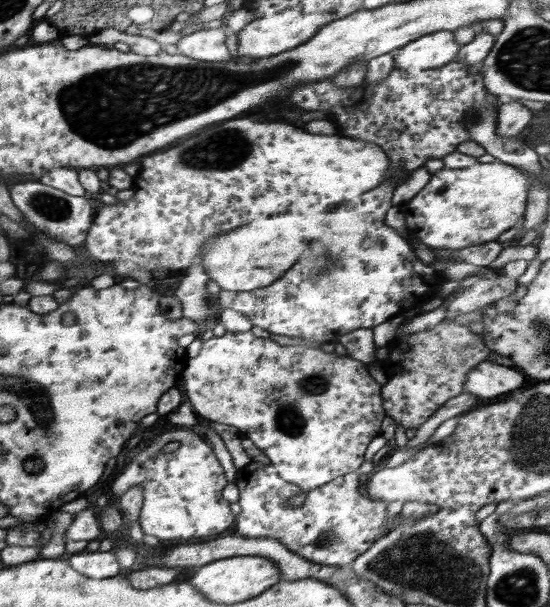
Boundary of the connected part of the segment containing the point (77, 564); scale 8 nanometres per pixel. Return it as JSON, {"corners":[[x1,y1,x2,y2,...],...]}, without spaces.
{"corners":[[111,550,82,551,73,554,70,566,79,573,91,577,91,579,107,579,120,575,122,568,117,562,117,557]]}

